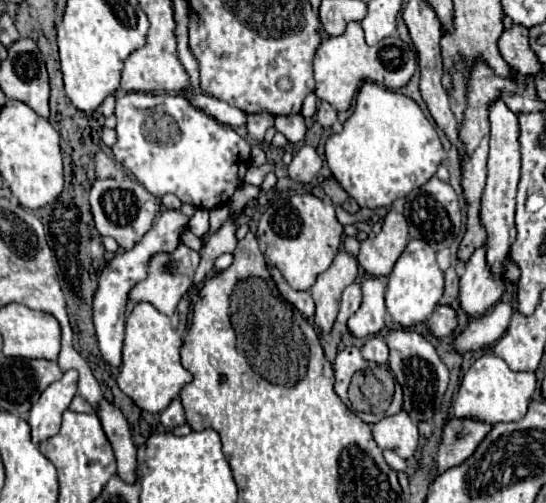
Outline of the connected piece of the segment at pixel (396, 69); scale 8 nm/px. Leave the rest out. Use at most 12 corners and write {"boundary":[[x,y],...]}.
{"boundary":[[361,25],[317,47],[315,95],[351,107],[367,79],[403,87],[415,51],[395,35],[369,47]]}

